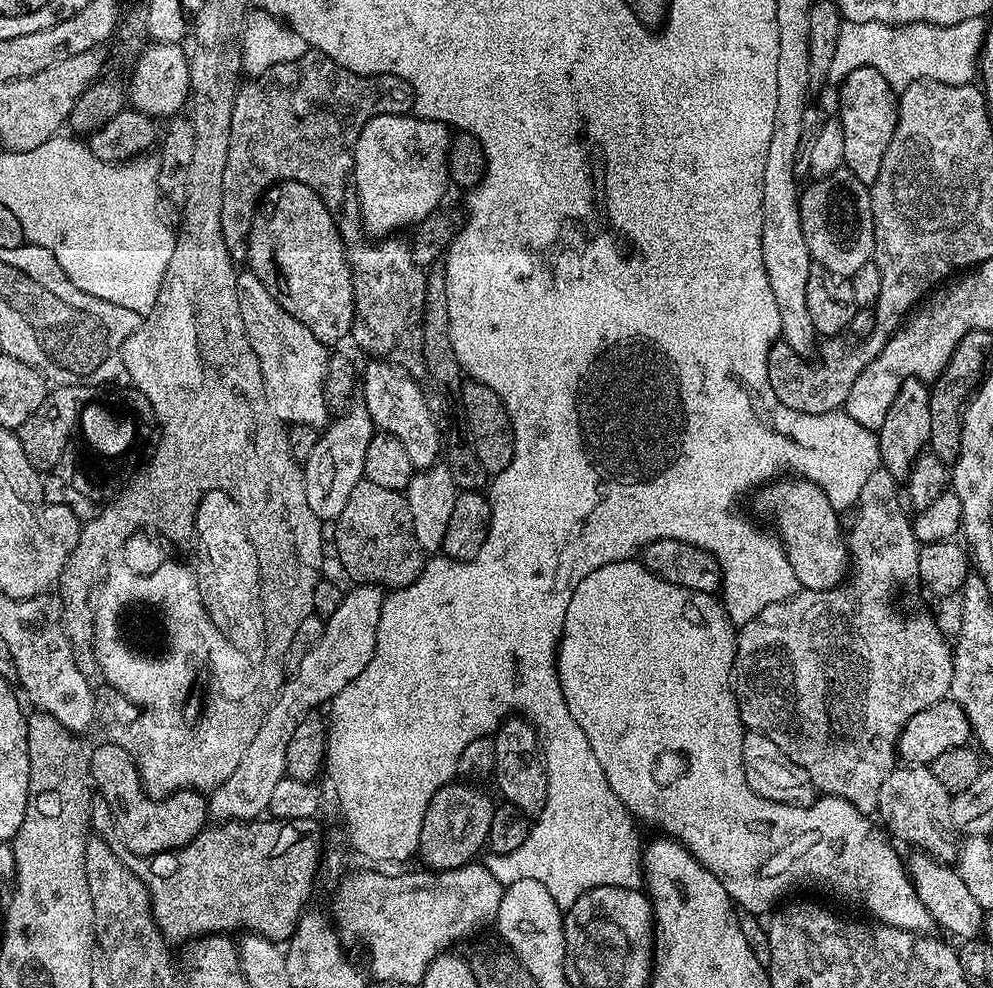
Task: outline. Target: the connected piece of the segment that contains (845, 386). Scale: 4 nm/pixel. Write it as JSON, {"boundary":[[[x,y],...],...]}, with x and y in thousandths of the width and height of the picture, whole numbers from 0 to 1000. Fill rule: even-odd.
{"boundary":[[[879,334],[871,344],[857,342],[843,343],[827,351],[826,365],[817,368],[813,359],[800,355],[796,349],[782,346],[778,348],[773,359],[773,382],[779,399],[796,415],[804,415],[808,419],[832,419],[843,416],[856,399],[856,391],[860,391],[860,383],[872,374],[872,370],[890,353],[891,346],[897,342],[896,334]],[[843,347],[843,348],[842,348]]]}

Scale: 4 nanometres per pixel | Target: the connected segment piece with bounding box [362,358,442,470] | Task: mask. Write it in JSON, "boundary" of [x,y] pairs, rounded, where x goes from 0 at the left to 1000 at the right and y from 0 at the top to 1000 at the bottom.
{"boundary":[[[375,362],[370,366],[372,368],[365,372],[365,407],[375,422],[376,430],[384,437],[397,439],[397,443],[401,443],[401,447],[409,451],[409,460],[413,460],[416,475],[434,474],[445,462],[445,433],[443,437],[426,395],[419,390],[422,388],[386,362]]]}

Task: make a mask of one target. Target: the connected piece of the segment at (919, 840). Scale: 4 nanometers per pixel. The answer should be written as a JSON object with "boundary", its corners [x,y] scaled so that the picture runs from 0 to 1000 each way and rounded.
{"boundary":[[[928,773],[903,775],[892,791],[888,791],[888,800],[884,804],[884,826],[890,829],[889,837],[903,851],[911,850],[919,854],[919,859],[942,870],[959,872],[965,865],[965,843],[957,828],[959,808],[960,803],[955,802],[945,787],[941,787],[938,776]]]}

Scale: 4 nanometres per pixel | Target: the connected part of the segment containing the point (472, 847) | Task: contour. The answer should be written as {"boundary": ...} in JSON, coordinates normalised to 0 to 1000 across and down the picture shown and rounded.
{"boundary":[[[447,794],[437,808],[433,808],[433,816],[425,828],[422,869],[427,869],[431,873],[428,876],[436,883],[448,883],[476,873],[482,867],[479,865],[483,861],[486,863],[491,853],[496,817],[497,810],[471,794]]]}

